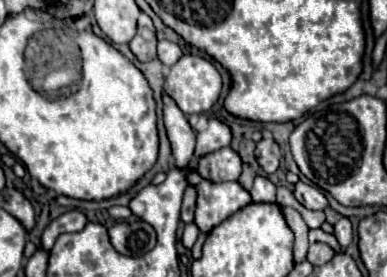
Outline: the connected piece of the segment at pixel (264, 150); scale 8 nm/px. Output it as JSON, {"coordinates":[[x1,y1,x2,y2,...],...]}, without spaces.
{"coordinates":[[260,140,256,144,256,160,266,174,272,174,280,166,280,146,274,140]]}

